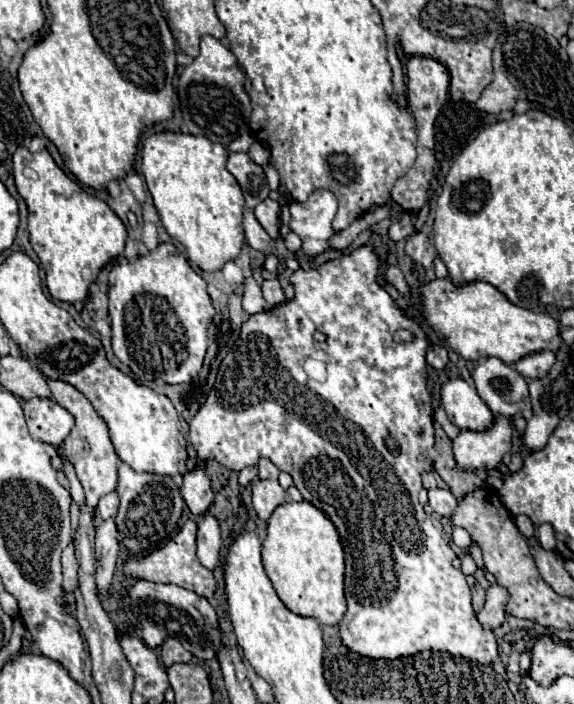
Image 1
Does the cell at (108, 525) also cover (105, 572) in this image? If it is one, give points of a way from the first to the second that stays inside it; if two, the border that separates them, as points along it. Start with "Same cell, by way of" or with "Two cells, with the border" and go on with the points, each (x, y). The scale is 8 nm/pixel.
Same cell, by way of (112, 552)

